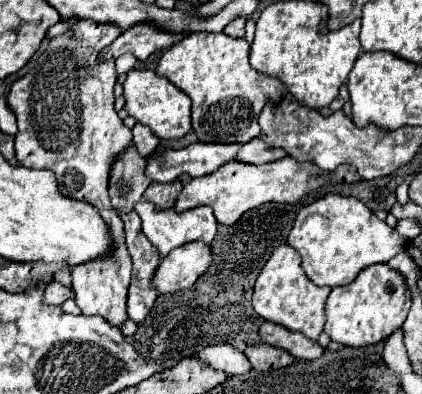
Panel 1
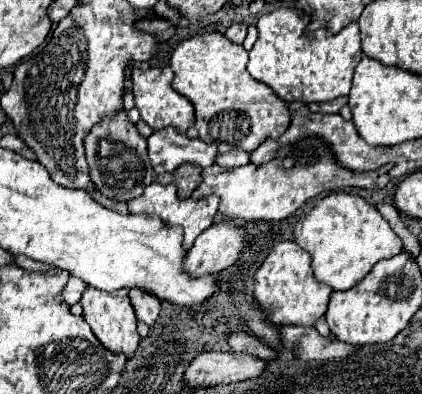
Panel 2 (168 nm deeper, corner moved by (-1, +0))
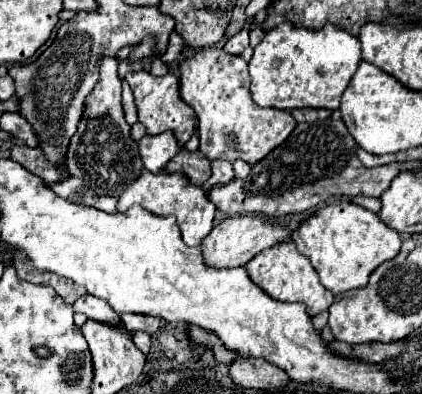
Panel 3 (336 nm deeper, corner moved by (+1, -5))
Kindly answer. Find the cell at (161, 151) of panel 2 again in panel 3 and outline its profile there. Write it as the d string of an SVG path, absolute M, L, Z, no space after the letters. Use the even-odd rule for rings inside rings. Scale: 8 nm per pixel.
M171 131L159 135L145 135L137 145L139 145L141 161L151 173L163 171L167 161L171 161L181 149Z

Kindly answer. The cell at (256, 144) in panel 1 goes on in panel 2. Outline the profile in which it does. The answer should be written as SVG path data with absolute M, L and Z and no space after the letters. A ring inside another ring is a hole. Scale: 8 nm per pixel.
M235 150L235 152L217 156L217 164L221 164L223 168L237 168L237 166L245 166L249 162L251 162L251 154L245 150Z

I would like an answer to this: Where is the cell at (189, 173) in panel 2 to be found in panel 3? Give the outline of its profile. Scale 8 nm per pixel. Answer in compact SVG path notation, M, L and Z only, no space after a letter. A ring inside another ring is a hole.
M183 147L183 153L179 153L179 157L173 157L171 163L167 163L167 171L183 171L193 185L203 185L211 177L211 161L203 157L201 151L187 151Z

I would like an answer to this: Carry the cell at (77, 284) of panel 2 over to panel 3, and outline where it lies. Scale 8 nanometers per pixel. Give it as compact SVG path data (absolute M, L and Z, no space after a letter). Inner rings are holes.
M85 295L85 297L79 297L73 305L73 311L77 313L85 313L89 319L93 321L99 321L99 323L105 323L105 325L111 325L111 327L123 327L123 323L119 321L119 313L115 313L107 301L99 299L99 297L91 297L91 295Z

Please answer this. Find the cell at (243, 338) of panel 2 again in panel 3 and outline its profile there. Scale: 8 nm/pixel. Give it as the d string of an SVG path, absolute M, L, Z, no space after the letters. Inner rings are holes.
M189 325L189 341L193 341L195 345L201 345L201 347L211 349L213 355L215 355L215 359L217 359L217 361L223 361L223 363L227 363L227 365L229 365L231 359L235 359L235 355L233 355L231 351L229 351L229 353L225 351L221 339L219 339L215 333L209 333L209 331L201 329L201 327Z

